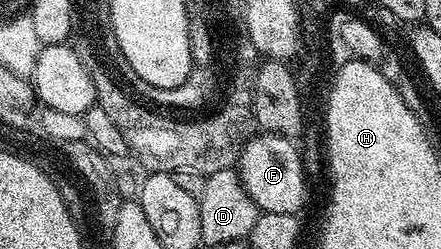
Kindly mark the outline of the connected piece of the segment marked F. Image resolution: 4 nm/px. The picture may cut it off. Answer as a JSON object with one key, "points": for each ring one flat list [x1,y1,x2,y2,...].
{"points":[[262,131,257,135,251,136,242,146,236,162,236,172,242,180,244,191,248,191,248,195,263,213,280,211,301,214,301,209,306,205,308,176,302,166,299,146,291,138,281,137,278,133]]}

